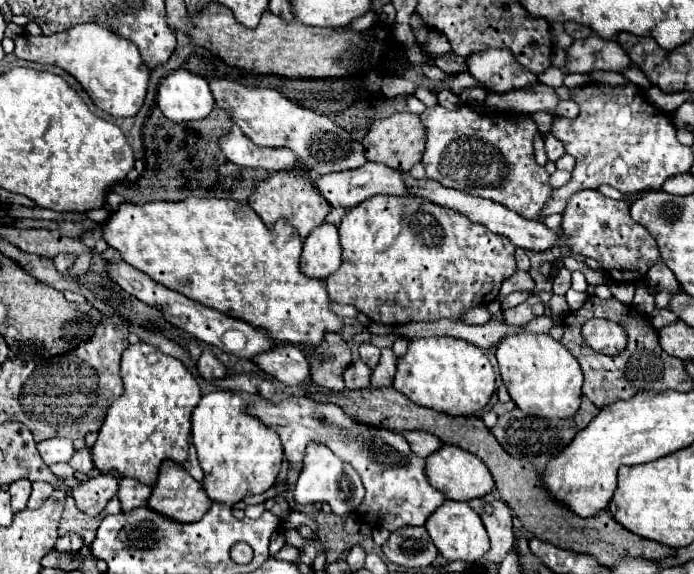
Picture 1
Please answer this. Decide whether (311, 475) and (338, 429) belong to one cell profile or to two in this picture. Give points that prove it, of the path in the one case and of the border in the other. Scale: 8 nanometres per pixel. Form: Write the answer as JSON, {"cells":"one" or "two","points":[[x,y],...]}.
{"cells":"two","points":[[302,469],[304,467],[307,447],[313,443],[327,446],[338,458],[351,464],[360,475],[365,488],[364,500],[362,500],[357,512]]}

